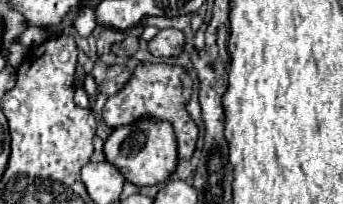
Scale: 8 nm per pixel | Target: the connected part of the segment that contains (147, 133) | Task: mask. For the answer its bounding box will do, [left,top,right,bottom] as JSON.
[104,120,178,186]

